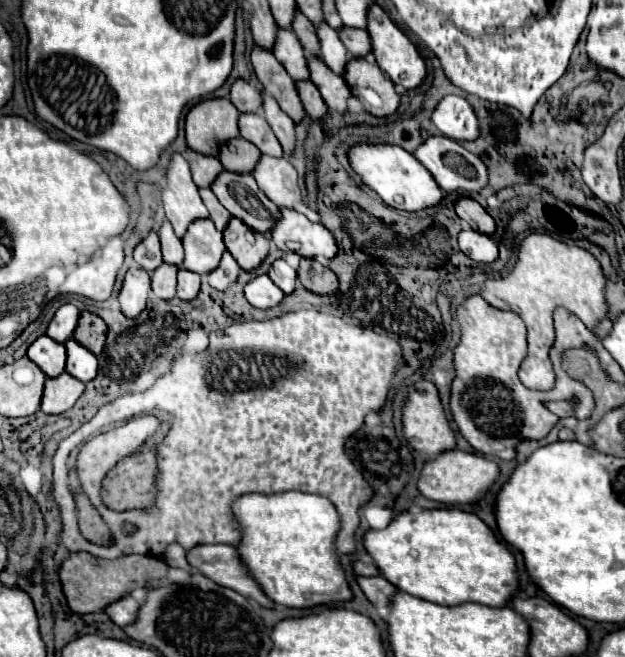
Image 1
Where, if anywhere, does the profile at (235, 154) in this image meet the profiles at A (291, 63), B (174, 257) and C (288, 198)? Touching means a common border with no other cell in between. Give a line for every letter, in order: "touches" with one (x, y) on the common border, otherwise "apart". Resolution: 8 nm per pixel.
A: apart
B: apart
C: touches (256, 165)

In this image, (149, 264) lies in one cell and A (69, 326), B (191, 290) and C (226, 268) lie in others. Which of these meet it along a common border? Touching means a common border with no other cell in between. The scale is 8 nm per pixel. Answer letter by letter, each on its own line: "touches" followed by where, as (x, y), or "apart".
A: apart
B: apart
C: apart

